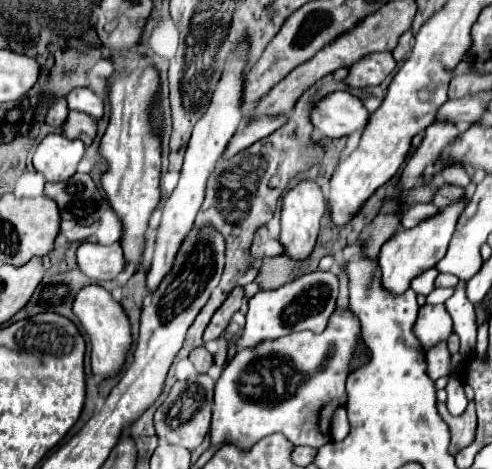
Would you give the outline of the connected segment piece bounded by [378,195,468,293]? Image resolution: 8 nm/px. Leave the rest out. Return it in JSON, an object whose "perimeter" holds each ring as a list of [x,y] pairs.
{"perimeter":[[[464,195],[464,197],[448,203],[436,215],[430,215],[428,219],[424,219],[420,225],[416,225],[412,229],[398,231],[392,239],[388,239],[388,243],[384,243],[384,247],[380,249],[378,263],[382,267],[382,283],[388,291],[404,293],[416,275],[434,267],[444,257],[444,251],[448,249],[448,243],[452,239],[452,231],[456,229],[456,219],[460,217],[460,211],[464,211],[466,201],[468,201],[468,197]]]}

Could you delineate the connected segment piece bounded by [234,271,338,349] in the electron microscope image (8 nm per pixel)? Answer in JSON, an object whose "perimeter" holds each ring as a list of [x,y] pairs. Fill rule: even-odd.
{"perimeter":[[[314,271],[306,273],[292,283],[282,285],[280,289],[260,291],[248,301],[246,323],[242,335],[236,339],[238,349],[254,349],[258,343],[268,339],[278,339],[292,331],[324,331],[328,327],[328,319],[334,313],[338,297],[338,277],[332,271]]]}

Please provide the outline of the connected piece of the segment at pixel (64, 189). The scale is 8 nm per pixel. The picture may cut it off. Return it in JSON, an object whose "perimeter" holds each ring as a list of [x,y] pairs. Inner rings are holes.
{"perimeter":[[[76,173],[68,181],[60,183],[46,183],[44,195],[58,203],[62,219],[70,219],[80,225],[100,221],[102,213],[110,207],[98,185],[86,173]]]}

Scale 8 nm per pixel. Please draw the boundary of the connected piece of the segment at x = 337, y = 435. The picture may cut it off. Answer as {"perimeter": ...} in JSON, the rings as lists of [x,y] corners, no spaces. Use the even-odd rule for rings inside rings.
{"perimeter":[[[338,407],[332,415],[332,441],[340,441],[348,435],[348,419],[346,419],[346,407]]]}

